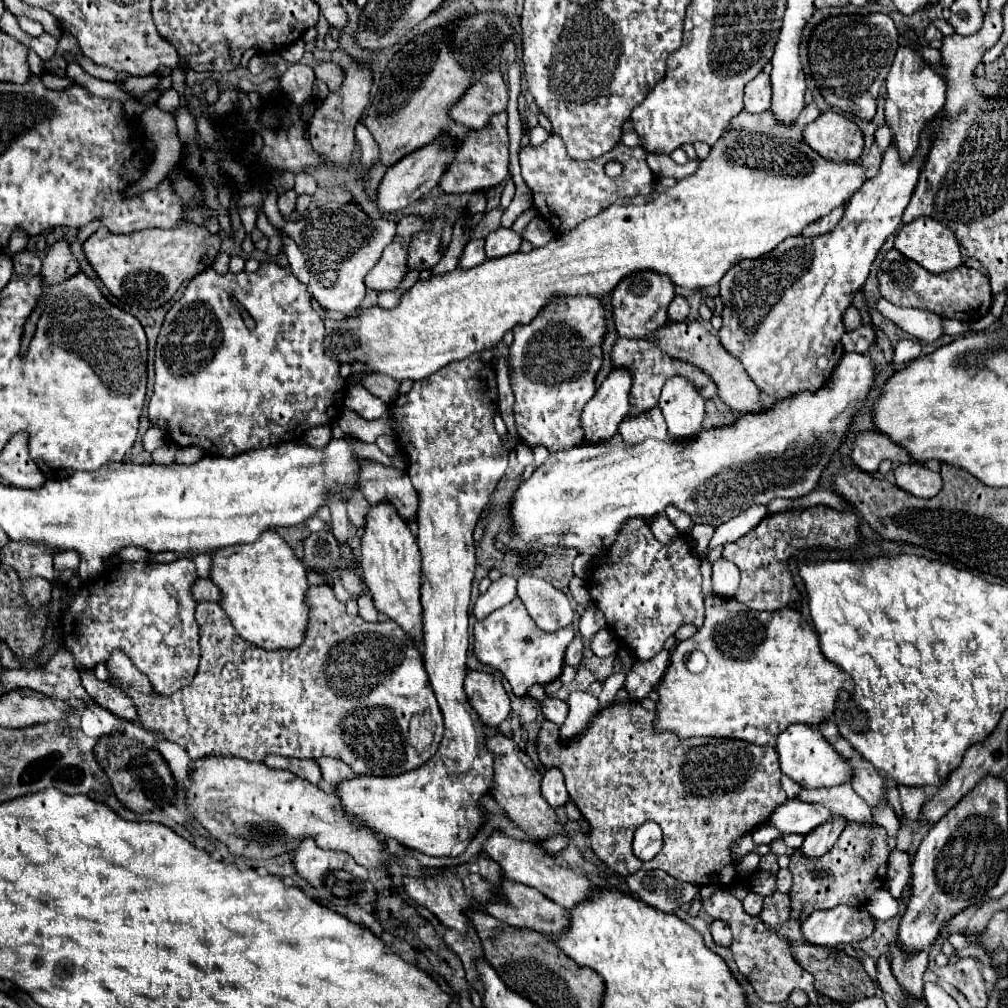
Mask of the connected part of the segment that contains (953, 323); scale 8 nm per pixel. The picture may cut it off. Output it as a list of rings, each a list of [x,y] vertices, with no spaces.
[[[944,320],[944,332],[946,334],[968,334],[970,326],[960,320]]]

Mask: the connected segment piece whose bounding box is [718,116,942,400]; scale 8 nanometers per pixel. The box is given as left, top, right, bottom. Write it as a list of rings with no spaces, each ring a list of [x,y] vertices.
[[[938,116],[922,132],[922,146],[918,148],[918,156],[914,156],[914,160],[910,160],[908,164],[902,164],[898,150],[894,148],[894,144],[890,144],[882,158],[878,174],[866,180],[862,188],[854,192],[846,206],[844,218],[832,232],[814,238],[806,238],[802,234],[790,236],[766,256],[738,262],[720,280],[720,298],[724,302],[724,312],[722,330],[718,332],[718,338],[722,338],[722,346],[744,364],[748,376],[768,396],[776,400],[786,400],[806,390],[818,392],[830,380],[834,368],[844,356],[840,338],[846,328],[842,316],[846,308],[852,306],[854,294],[862,290],[880,246],[902,224],[902,214],[906,210],[906,204],[910,202],[910,196],[918,182],[918,172],[924,166],[928,148],[934,142],[934,132],[938,132],[940,124],[942,116]]]

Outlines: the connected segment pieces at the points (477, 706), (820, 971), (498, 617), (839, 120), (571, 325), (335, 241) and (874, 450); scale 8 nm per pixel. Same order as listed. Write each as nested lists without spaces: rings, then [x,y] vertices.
[[[470,670],[464,680],[466,696],[486,726],[498,726],[510,714],[510,698],[502,680],[482,670]]]
[[[792,944],[792,952],[794,952],[794,958],[802,964],[802,968],[806,968],[806,972],[814,974],[816,992],[824,994],[830,1000],[850,1004],[850,1002],[864,1000],[864,998],[870,998],[876,994],[876,986],[874,986],[872,978],[868,976],[868,972],[864,970],[862,962],[858,962],[856,958],[850,958],[842,950],[822,948],[822,946],[812,946],[812,944]]]
[[[518,596],[506,606],[494,610],[482,620],[474,624],[474,656],[498,672],[510,682],[516,696],[526,696],[532,684],[548,684],[556,680],[564,668],[564,652],[568,644],[574,640],[574,628],[566,626],[556,632],[542,632],[530,614],[526,612],[522,600]]]
[[[822,112],[810,122],[802,138],[820,156],[832,162],[856,162],[864,150],[862,130],[840,112]]]
[[[590,296],[558,300],[534,324],[514,328],[514,344],[510,346],[510,384],[516,396],[514,420],[520,440],[528,446],[546,446],[550,452],[558,452],[582,442],[580,414],[596,392],[604,336],[602,300],[590,300]]]
[[[352,202],[322,204],[304,218],[300,218],[298,222],[280,220],[278,228],[284,230],[298,244],[298,248],[308,254],[308,268],[312,272],[312,278],[308,282],[308,292],[316,296],[316,300],[324,308],[338,310],[344,314],[352,314],[360,306],[366,294],[362,276],[366,276],[366,272],[374,268],[378,256],[382,254],[382,248],[390,244],[390,238],[394,238],[392,220],[384,220],[384,218],[372,220]]]
[[[874,430],[860,432],[852,444],[852,462],[864,472],[876,472],[878,464],[882,460],[914,462],[914,460],[910,460],[910,456],[906,454],[904,448],[898,448],[886,436],[878,434]]]

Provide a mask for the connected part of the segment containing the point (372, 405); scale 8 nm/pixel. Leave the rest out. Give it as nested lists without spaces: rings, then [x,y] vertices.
[[[354,384],[348,388],[344,406],[362,416],[364,420],[374,420],[388,410],[388,406],[378,396],[370,394],[362,384]]]

